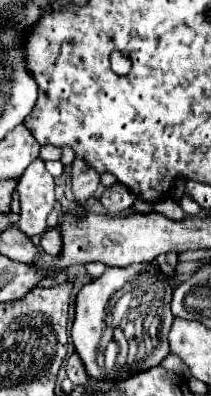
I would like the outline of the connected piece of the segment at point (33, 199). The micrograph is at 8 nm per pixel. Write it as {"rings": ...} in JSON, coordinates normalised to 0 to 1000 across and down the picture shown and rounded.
{"rings":[[[175,399],[147,409],[81,460],[100,535],[90,535],[90,581],[128,601],[166,601],[213,586],[223,540],[251,530],[251,444],[213,429],[213,409]]]}

